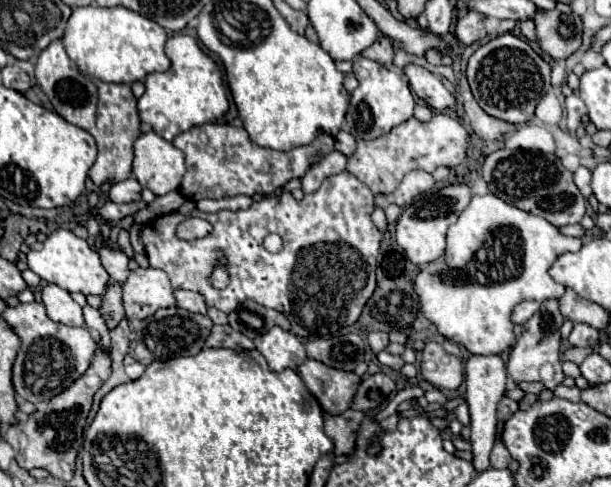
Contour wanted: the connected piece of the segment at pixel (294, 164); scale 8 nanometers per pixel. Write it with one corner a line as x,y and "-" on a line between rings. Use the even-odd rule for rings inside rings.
204,123
200,127
188,129
172,141
186,155
186,175
182,179
180,191
192,201
202,197
224,197
224,195
256,195
268,193
272,195
278,187
284,187
290,179
302,177
312,165
318,163
320,157
334,151
334,137
320,135
310,145
296,147
292,151
276,151
258,147
248,139
244,129
234,125
220,123

